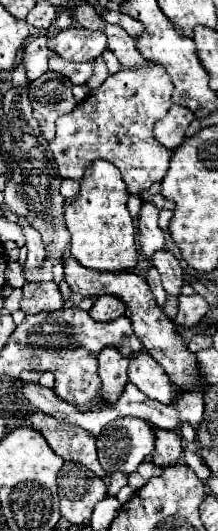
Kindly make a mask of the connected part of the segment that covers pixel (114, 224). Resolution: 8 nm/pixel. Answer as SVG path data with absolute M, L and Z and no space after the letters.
M94 161L86 167L86 175L80 179L80 193L70 199L64 211L66 227L72 233L70 253L80 265L96 271L120 271L136 265L136 233L128 213L128 197L122 175L112 163Z

